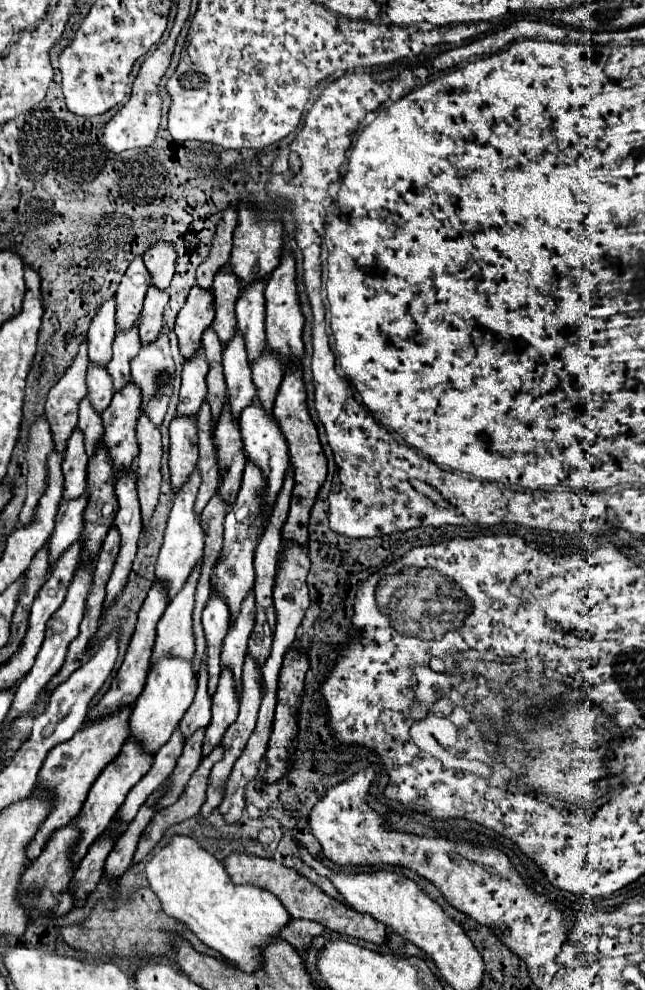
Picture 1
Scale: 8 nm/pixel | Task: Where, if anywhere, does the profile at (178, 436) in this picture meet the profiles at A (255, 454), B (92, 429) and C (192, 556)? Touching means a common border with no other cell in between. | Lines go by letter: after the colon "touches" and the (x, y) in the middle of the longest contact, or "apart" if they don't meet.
A: apart
B: apart
C: touches (187, 478)

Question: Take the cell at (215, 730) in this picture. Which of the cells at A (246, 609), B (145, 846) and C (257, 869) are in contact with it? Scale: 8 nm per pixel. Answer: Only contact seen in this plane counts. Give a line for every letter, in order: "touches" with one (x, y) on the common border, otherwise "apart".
A: touches (233, 677)
B: touches (212, 750)
C: apart

